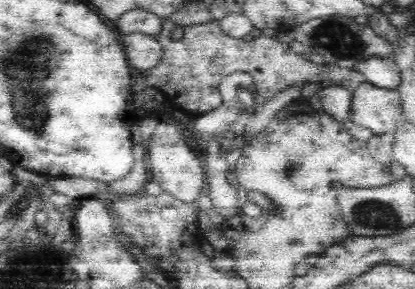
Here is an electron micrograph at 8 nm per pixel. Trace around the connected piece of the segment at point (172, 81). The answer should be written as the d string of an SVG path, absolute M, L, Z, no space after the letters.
M162 19L161 33L155 37L161 44L163 53L161 61L150 70L144 72L145 84L147 87L156 88L165 97L175 99L176 108L182 108L188 114L198 116L205 112L211 111L221 105L223 98L219 92L220 83L226 75L236 72L237 70L249 73L254 78L257 94L266 100L271 100L277 93L284 91L287 87L295 85L301 81L323 82L333 86L343 86L351 94L355 89L366 82L363 75L356 69L342 68L333 66L328 67L317 65L309 60L305 60L300 54L291 50L290 44L279 42L275 37L261 35L253 38L251 41L244 41L243 38L233 38L225 35L221 30L217 20L202 25L191 25L190 27L178 27L171 19Z

